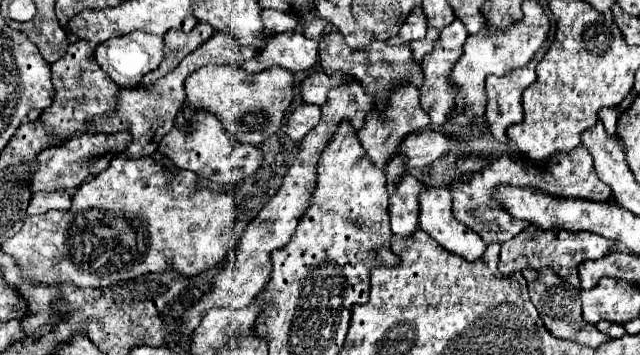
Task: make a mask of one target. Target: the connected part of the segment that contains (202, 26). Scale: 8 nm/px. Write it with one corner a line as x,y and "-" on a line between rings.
200,21
188,33
180,33
178,29
168,31
164,35
164,61
160,63
160,69
152,71
148,77
144,77
144,81
140,81
138,87
152,85
152,81
164,77
164,73
170,73
190,51
198,49
212,33
214,33
214,29
208,23
200,23

